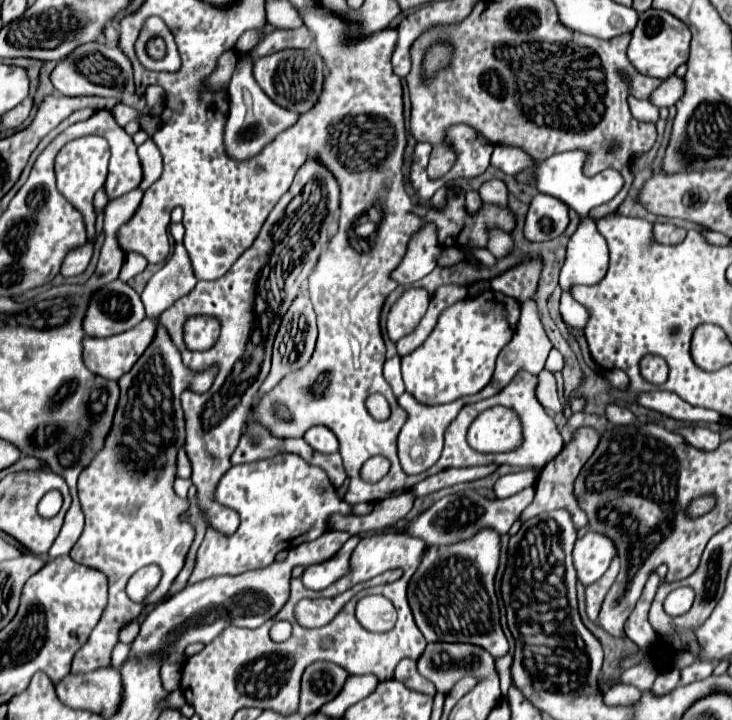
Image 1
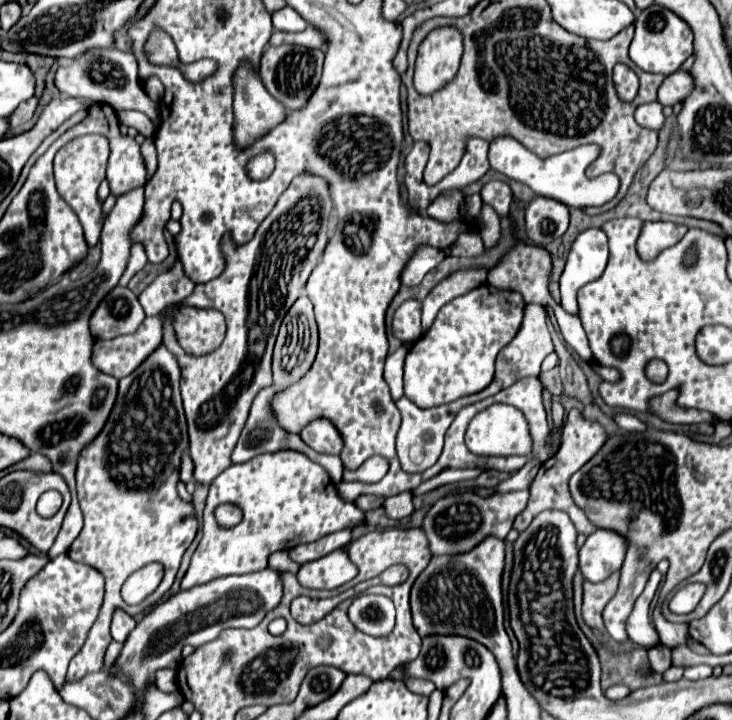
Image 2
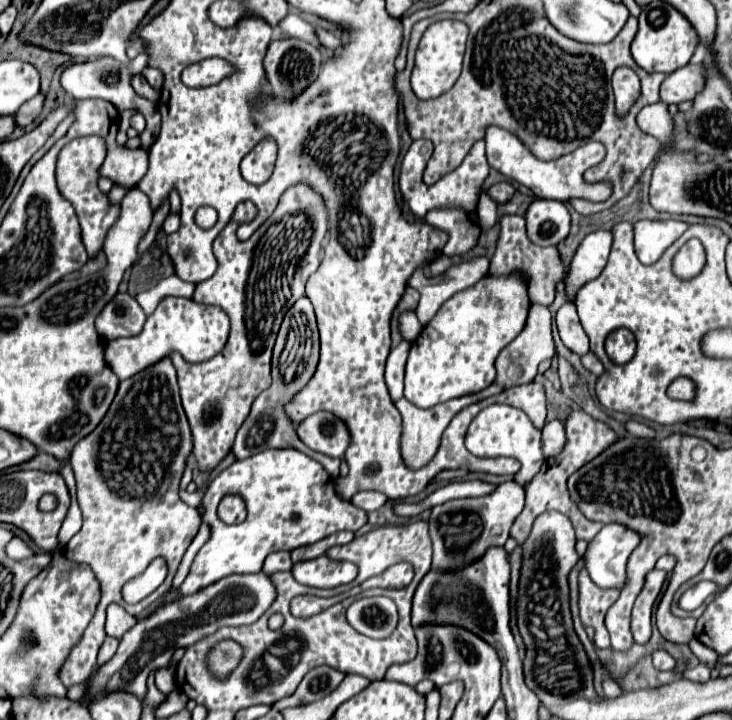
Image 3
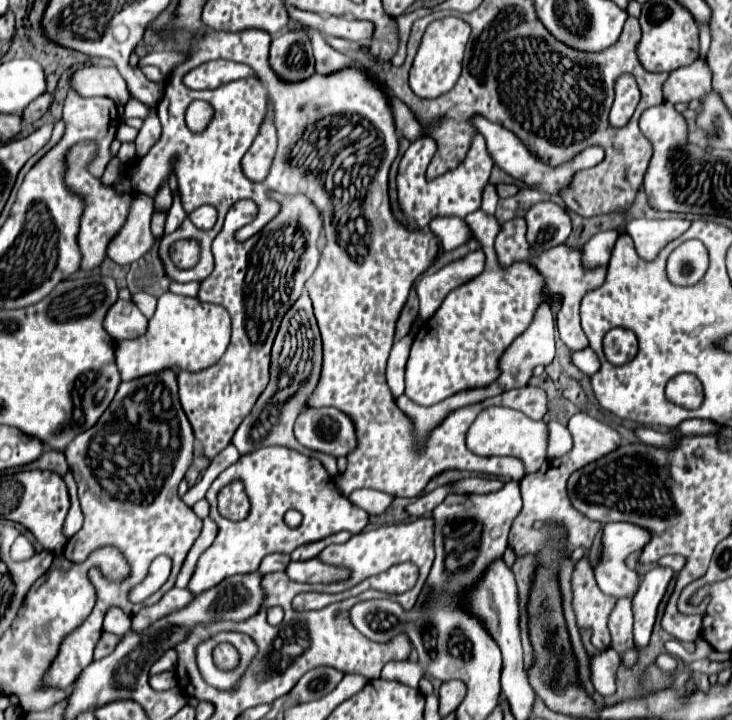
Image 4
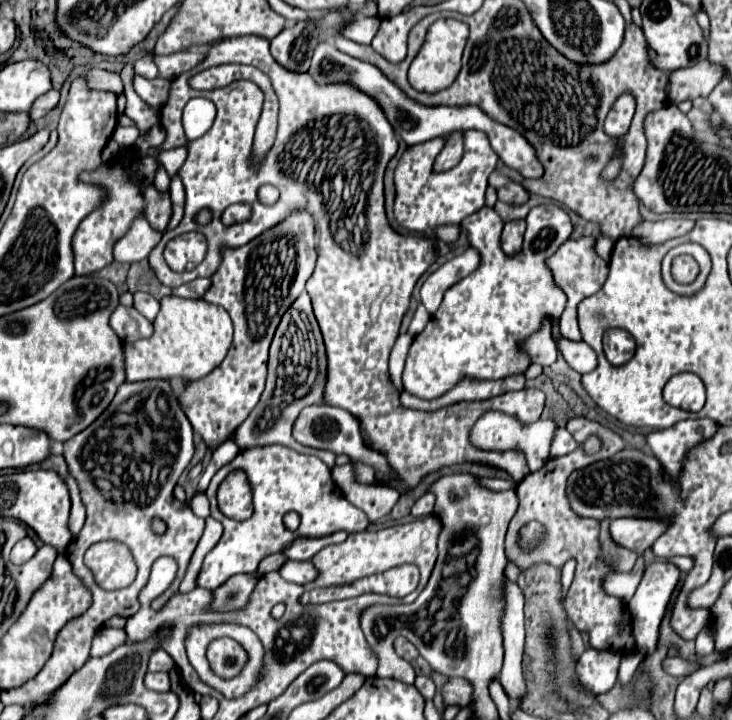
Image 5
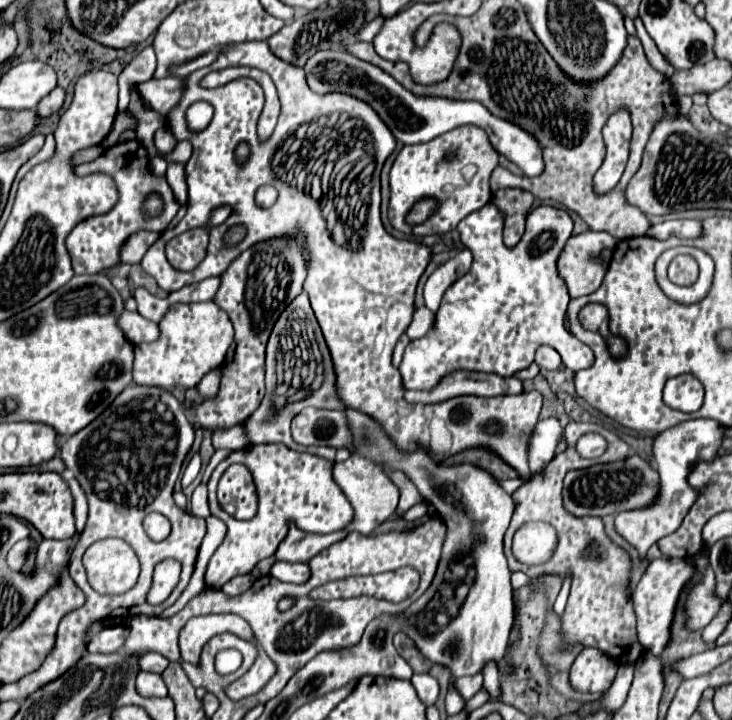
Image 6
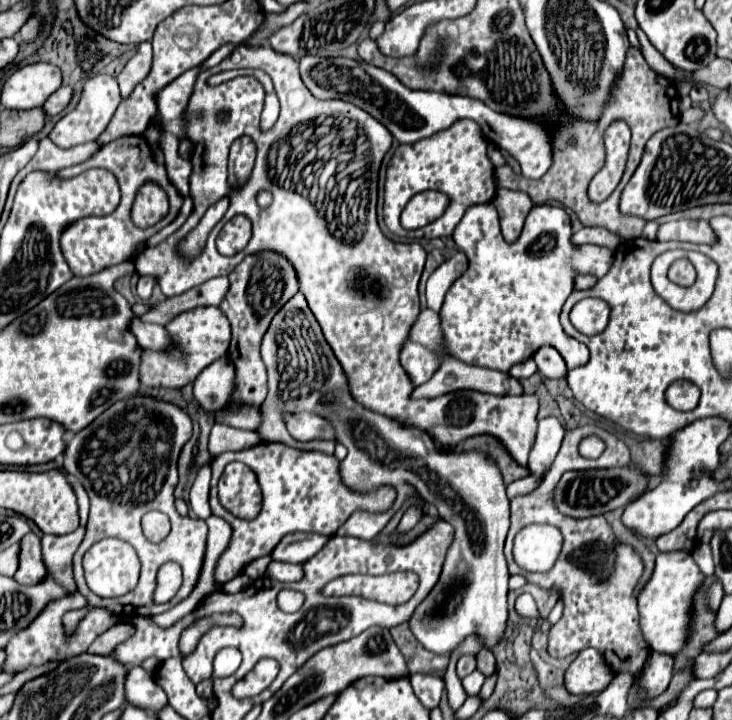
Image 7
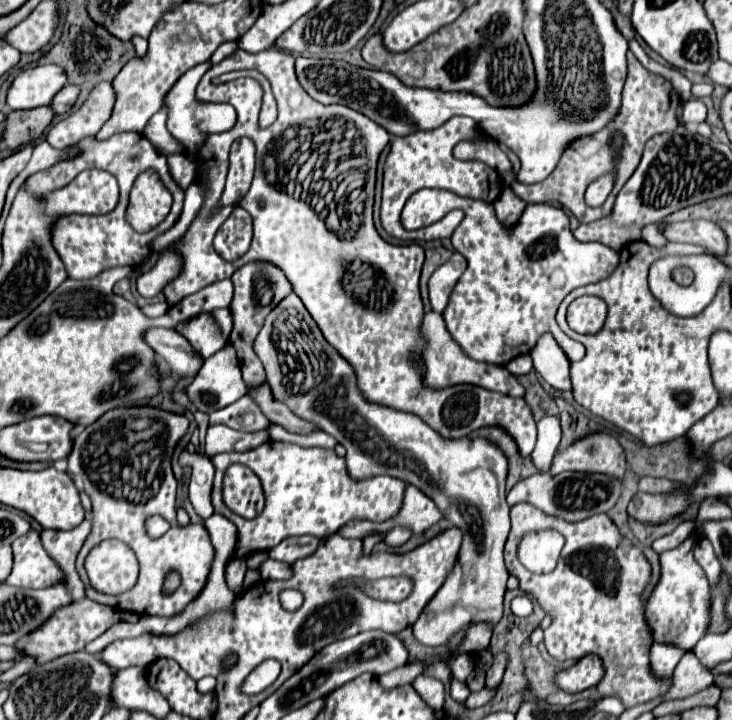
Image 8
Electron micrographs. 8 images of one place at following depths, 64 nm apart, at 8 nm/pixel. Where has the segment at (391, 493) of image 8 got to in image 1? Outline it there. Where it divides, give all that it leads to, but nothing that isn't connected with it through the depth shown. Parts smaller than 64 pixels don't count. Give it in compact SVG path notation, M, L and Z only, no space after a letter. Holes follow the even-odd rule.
M278 454L252 464L232 466L216 488L216 500L238 512L240 528L232 536L220 536L220 532L214 530L206 532L188 584L220 574L242 574L246 570L266 568L278 552L300 542L316 540L328 528L326 520L330 514L350 514L350 504L336 496L326 472L310 466L296 454Z

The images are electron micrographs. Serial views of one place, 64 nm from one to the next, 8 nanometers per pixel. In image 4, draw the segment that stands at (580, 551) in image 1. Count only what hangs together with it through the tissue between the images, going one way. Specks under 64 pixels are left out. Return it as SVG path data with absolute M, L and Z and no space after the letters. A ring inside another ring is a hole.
M610 522L604 526L602 530L602 550L600 550L600 560L594 566L594 578L596 584L602 592L610 594L610 596L632 596L638 590L640 584L640 576L636 570L628 570L628 566L624 564L626 556L644 548L644 544L650 540L648 532L644 528L636 528L636 524L624 524L624 522Z

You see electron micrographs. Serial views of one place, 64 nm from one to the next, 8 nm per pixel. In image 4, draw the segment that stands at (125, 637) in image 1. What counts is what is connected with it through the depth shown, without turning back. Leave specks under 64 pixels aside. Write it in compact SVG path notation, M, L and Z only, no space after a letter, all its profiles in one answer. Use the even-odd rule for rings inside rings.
M114 606L106 612L106 618L104 618L104 630L106 632L124 636L130 628L132 628L132 618L128 614L124 614L120 608Z

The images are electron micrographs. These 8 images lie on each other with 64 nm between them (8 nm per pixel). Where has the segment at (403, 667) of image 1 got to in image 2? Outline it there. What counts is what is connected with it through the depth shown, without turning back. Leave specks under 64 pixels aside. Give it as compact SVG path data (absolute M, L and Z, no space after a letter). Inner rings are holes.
M404 678L404 684L406 684L412 692L424 694L424 696L430 696L430 694L436 690L436 686L434 686L430 680L422 680L422 678Z

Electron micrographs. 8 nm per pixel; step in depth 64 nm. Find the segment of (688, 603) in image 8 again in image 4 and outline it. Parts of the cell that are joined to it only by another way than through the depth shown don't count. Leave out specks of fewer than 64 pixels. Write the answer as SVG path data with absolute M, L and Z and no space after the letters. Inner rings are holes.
M654 566L650 568L640 582L640 588L632 600L634 610L634 642L636 646L648 646L650 632L656 622L658 606L664 598L664 592L672 580L674 572L670 568Z

